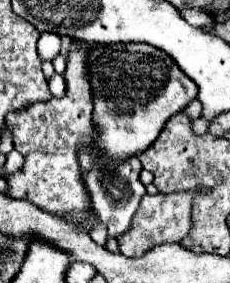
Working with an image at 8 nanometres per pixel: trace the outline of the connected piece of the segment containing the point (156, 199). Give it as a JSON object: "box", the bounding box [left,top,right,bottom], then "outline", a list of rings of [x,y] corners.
{"box":[119,192,199,258],"outline":[[[177,192],[177,194],[145,194],[139,210],[133,216],[133,226],[119,236],[119,250],[125,256],[137,258],[149,252],[153,246],[165,242],[179,242],[191,230],[191,204],[199,192]]]}

